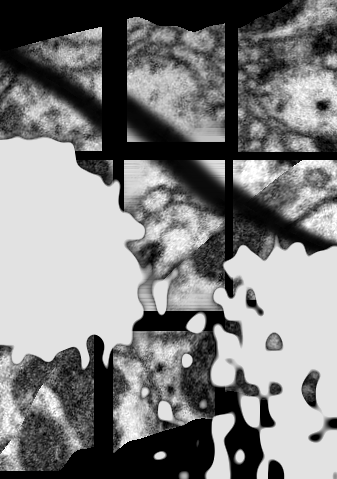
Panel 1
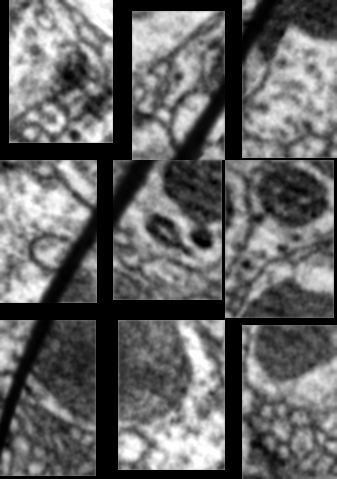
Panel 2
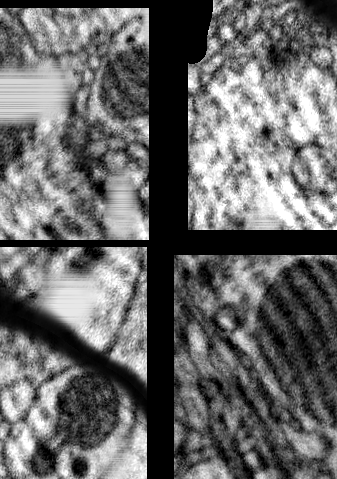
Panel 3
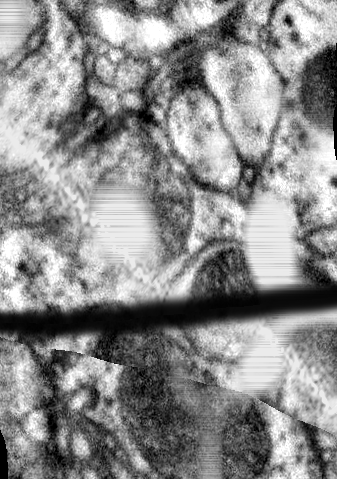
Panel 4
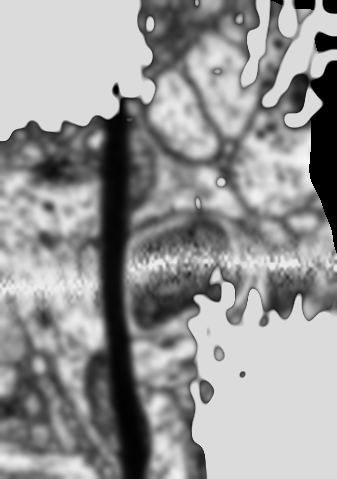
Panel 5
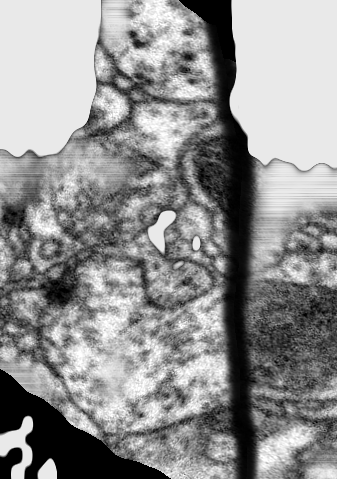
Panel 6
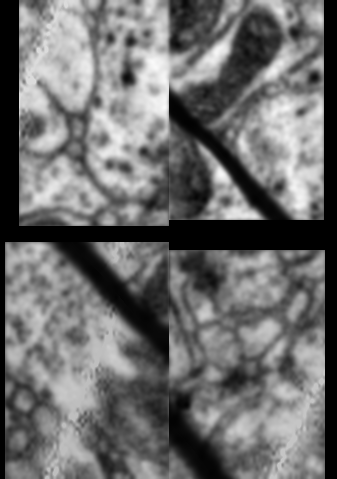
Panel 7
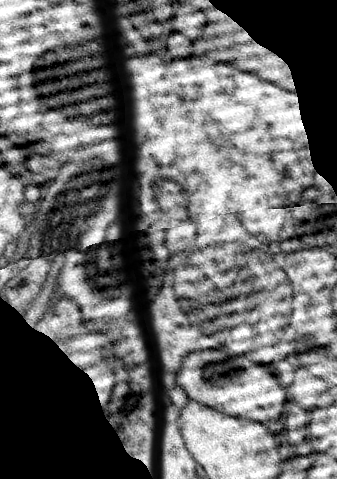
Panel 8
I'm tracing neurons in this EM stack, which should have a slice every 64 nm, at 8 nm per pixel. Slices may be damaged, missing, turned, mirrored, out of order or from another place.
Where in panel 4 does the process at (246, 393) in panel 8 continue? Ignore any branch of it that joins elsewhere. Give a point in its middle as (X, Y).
(194, 126)

